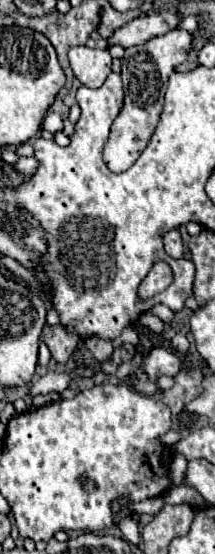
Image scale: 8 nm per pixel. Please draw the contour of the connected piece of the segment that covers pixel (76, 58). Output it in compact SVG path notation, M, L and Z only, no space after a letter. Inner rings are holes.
M74 46L68 52L70 66L74 76L88 88L100 88L110 74L112 58L110 52L104 48L88 48L88 46Z

